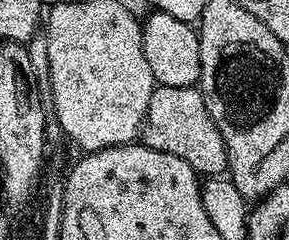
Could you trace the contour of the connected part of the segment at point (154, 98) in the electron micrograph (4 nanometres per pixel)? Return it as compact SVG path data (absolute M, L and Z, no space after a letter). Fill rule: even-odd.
M164 85L156 87L151 93L147 114L143 116L141 141L151 149L177 155L177 159L185 159L185 163L189 163L189 167L193 167L195 172L204 178L220 176L227 169L226 147L222 141L221 131L217 129L217 124L209 115L200 90L195 87L165 87Z

